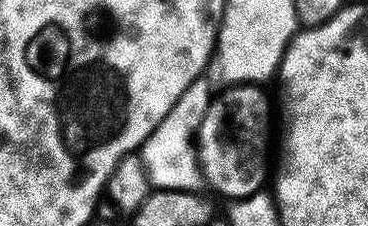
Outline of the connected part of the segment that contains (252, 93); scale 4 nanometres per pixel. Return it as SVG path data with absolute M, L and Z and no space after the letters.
M247 83L245 85L231 85L229 87L223 88L222 93L213 98L208 107L208 111L204 115L204 119L200 123L198 128L198 136L196 138L196 148L198 150L198 165L202 169L202 179L207 186L211 185L216 192L222 197L228 197L227 199L239 199L248 196L252 196L253 193L260 192L264 189L264 186L268 181L268 173L266 177L266 152L270 149L270 117L266 114L266 108L269 107L270 101L266 98L266 93L261 84L258 83Z

